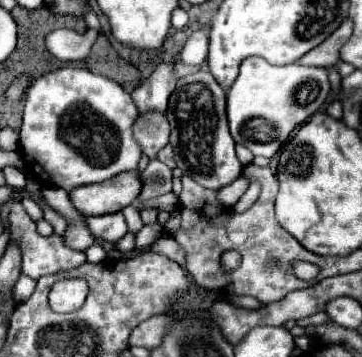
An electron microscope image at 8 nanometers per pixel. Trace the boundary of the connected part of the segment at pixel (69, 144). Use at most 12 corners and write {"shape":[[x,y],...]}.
{"shape":[[63,66],[23,94],[21,154],[73,190],[135,170],[139,110]]}

